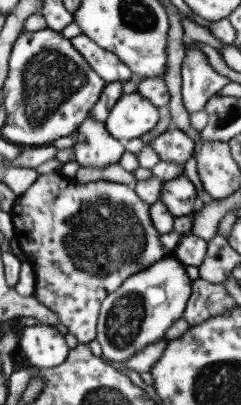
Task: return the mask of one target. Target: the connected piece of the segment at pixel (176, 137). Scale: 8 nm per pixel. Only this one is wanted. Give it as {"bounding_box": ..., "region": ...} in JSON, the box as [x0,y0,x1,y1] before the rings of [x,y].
{"bounding_box":[147,124,194,167],"region":[[[173,124],[147,145],[157,153],[160,161],[177,163],[183,167],[194,153],[193,141]]]}

